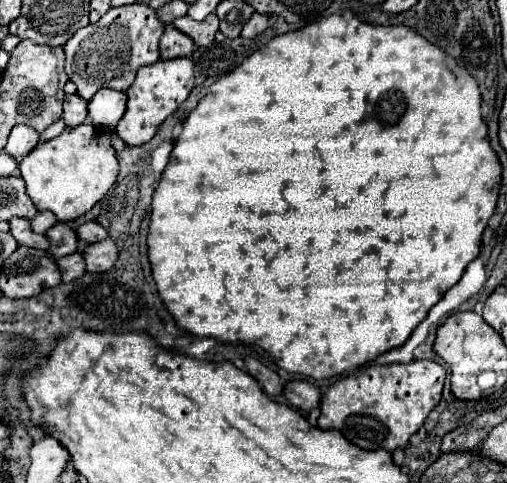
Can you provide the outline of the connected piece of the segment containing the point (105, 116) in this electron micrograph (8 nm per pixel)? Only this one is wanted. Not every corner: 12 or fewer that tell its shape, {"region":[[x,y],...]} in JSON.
{"region":[[109,87],[89,101],[93,125],[113,129],[127,95]]}

